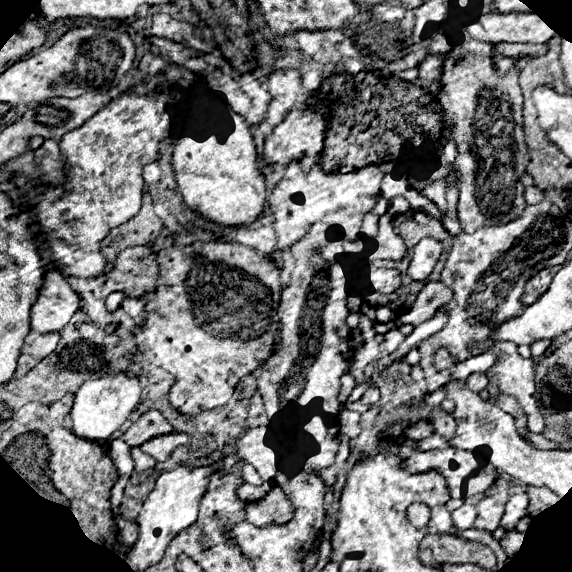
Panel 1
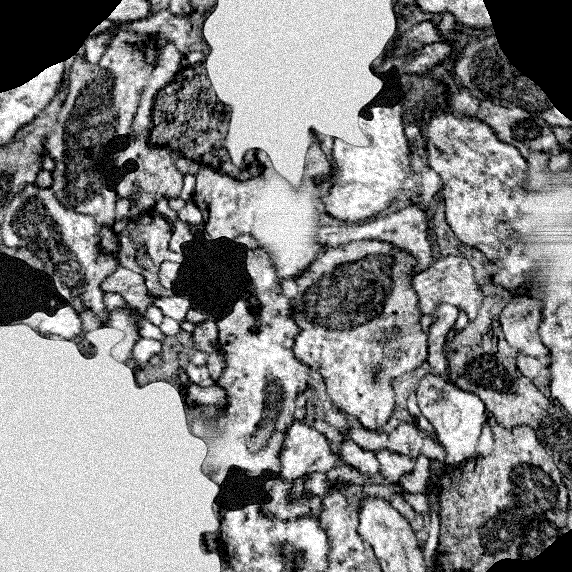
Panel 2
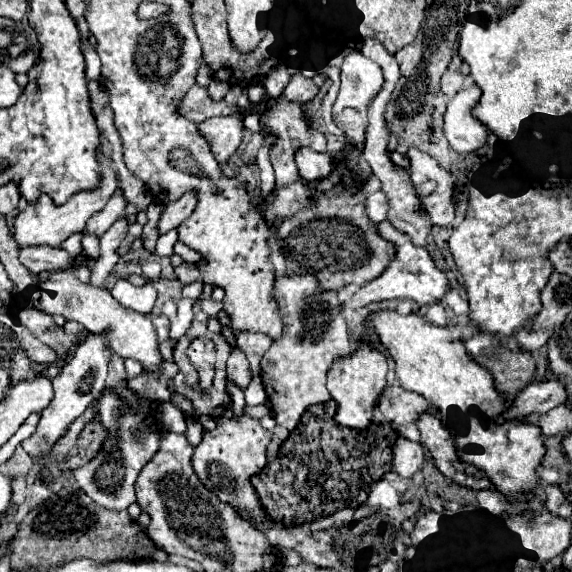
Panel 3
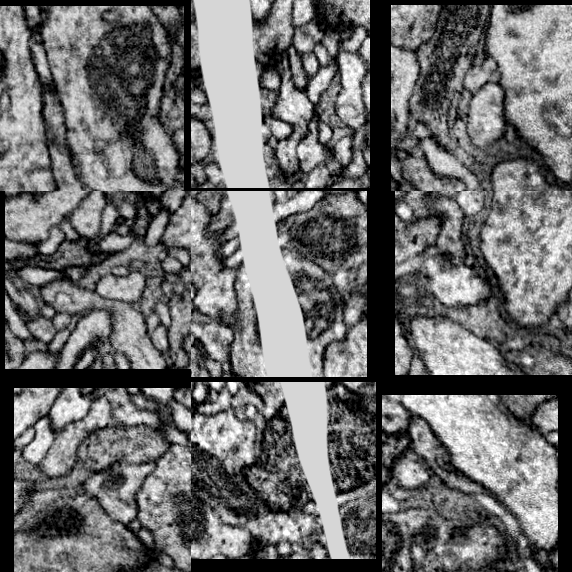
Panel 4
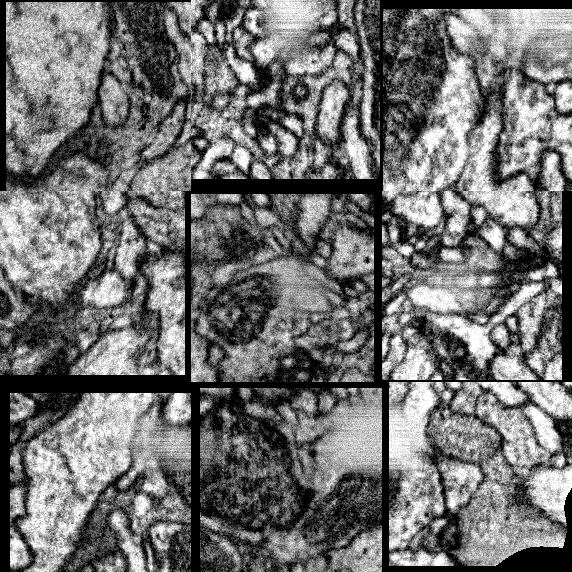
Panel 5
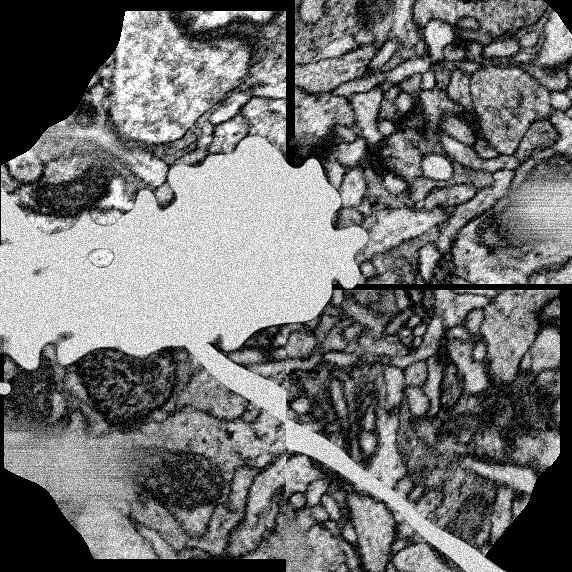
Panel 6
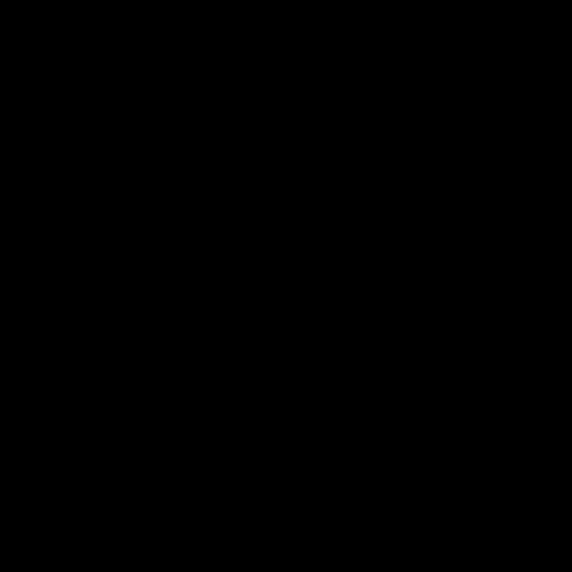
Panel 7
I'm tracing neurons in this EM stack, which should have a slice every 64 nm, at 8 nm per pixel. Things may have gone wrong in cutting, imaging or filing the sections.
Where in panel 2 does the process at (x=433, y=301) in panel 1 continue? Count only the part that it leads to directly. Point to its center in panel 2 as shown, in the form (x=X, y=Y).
(x=128, y=283)

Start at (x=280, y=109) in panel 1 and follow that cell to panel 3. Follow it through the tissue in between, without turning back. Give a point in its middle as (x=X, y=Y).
(x=407, y=457)

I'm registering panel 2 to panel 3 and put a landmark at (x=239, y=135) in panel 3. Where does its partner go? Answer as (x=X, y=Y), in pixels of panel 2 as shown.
(x=324, y=438)

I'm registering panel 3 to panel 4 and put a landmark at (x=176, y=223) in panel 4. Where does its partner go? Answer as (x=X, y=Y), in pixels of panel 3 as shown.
(x=193, y=226)

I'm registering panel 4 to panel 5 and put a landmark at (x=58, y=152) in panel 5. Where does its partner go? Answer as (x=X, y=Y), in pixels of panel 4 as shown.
(x=541, y=153)

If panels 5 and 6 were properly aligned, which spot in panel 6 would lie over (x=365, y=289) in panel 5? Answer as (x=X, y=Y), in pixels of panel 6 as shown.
(x=354, y=325)

